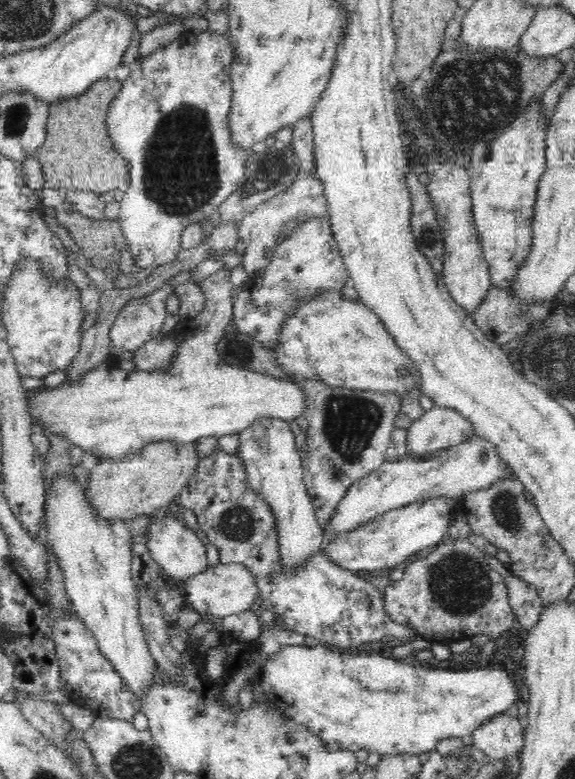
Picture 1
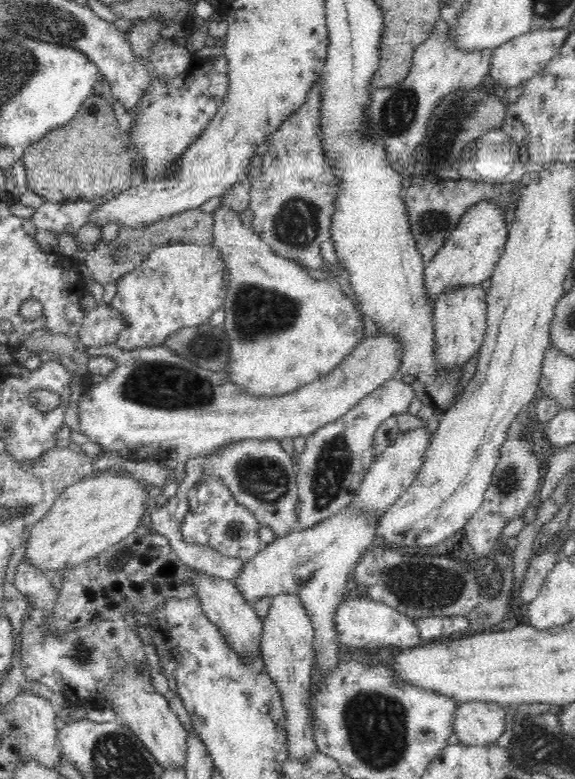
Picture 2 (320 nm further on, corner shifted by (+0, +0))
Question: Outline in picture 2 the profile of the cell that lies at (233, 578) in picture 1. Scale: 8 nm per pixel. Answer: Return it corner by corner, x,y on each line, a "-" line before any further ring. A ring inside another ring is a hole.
348,505
314,526
295,530
262,547
258,554
239,568
233,584
240,597
250,605
278,594
298,594
312,620
315,635
316,679
340,662
339,646
334,630
334,612
346,596
346,582
366,550
372,547
379,529
380,515

